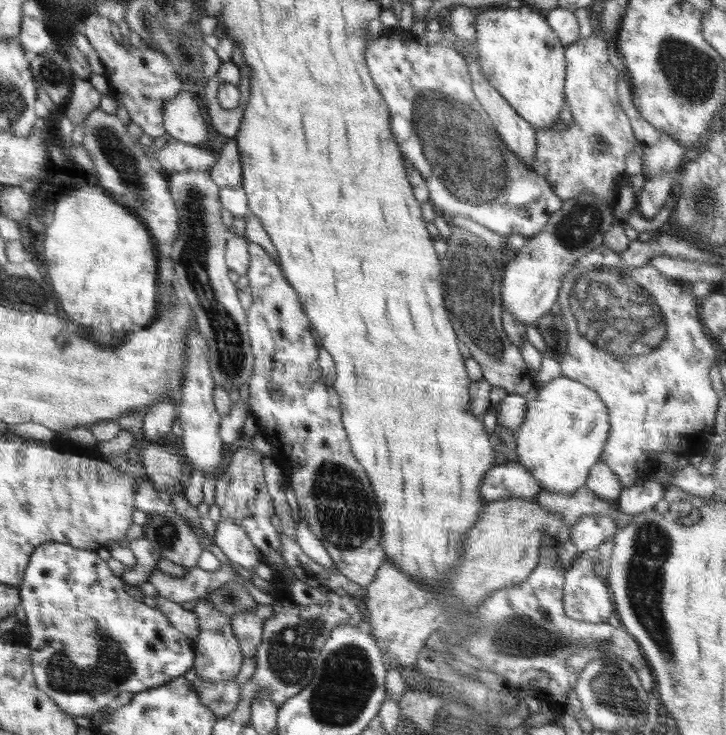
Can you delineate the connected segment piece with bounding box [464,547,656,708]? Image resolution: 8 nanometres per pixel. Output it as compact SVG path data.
M552 547L543 549L539 553L538 566L522 581L512 587L501 588L489 593L476 608L474 614L474 626L478 626L478 636L464 638L464 649L472 656L479 658L483 664L477 670L489 670L505 676L506 684L510 686L510 692L518 698L534 696L538 700L546 700L562 708L568 703L568 692L574 688L580 671L586 668L586 664L592 659L599 659L606 655L620 657L638 673L642 688L649 693L656 691L656 683L652 667L648 665L644 653L637 640L622 627L614 627L609 623L592 624L582 620L572 620L563 609L562 586L564 586L564 572L559 561L559 554Z

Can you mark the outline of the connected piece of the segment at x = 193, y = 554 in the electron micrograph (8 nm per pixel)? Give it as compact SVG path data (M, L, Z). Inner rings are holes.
M174 511L164 515L148 514L147 523L143 527L144 537L160 554L160 559L166 558L184 570L190 570L196 565L204 551L199 537Z

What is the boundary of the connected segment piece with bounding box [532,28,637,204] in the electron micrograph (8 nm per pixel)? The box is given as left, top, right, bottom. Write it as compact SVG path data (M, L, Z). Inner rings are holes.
M602 28L565 46L564 56L564 98L574 123L562 132L551 127L537 129L532 169L552 185L554 193L563 201L592 193L598 199L614 204L618 195L615 189L617 177L626 176L624 162L637 143L630 120L620 106L616 88L618 71L609 61Z

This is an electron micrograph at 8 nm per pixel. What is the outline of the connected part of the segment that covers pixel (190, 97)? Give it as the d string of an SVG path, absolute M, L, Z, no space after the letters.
M184 90L164 104L163 125L172 139L198 146L208 138L207 120L202 117L196 96Z

